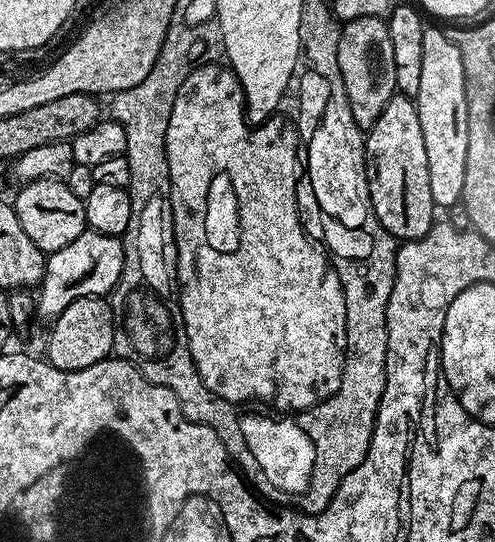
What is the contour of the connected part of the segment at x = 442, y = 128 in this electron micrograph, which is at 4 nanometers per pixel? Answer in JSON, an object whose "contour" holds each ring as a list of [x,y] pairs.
{"contour":[[[424,27],[423,37],[425,43],[421,46],[421,86],[417,86],[417,94],[413,98],[416,106],[419,121],[421,122],[421,134],[425,138],[425,158],[429,162],[429,190],[433,194],[433,202],[436,209],[450,210],[463,199],[465,190],[465,166],[467,165],[467,155],[469,154],[469,122],[467,121],[467,95],[465,94],[465,74],[463,73],[463,63],[461,62],[461,50],[451,41],[450,35],[439,28]]]}

